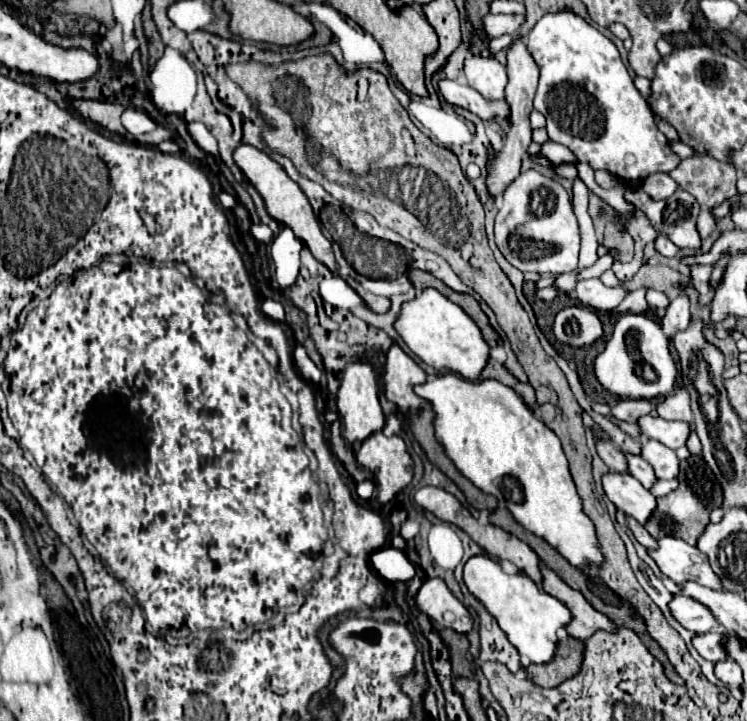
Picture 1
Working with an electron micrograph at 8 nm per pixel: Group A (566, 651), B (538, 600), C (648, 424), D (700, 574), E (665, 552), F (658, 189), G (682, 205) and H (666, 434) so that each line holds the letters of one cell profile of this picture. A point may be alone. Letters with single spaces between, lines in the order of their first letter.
A
B
C H
D E
F
G

